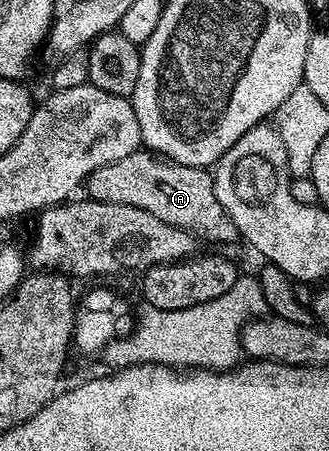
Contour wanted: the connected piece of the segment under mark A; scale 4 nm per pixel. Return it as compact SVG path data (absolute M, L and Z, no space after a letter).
M147 148L130 152L130 156L122 156L122 160L114 160L114 164L90 172L86 179L87 190L91 201L142 208L142 212L150 212L150 216L158 216L158 220L166 220L166 224L190 232L197 240L232 242L238 238L226 208L222 208L214 192L214 177L205 167L170 162Z

